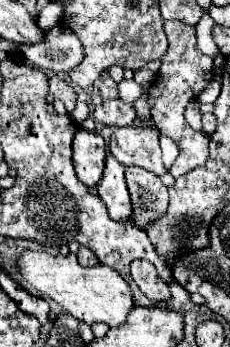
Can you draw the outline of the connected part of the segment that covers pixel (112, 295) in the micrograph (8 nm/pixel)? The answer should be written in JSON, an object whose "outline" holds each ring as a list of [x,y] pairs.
{"outline":[[[24,249],[16,265],[20,269],[20,275],[34,285],[42,297],[48,297],[62,305],[66,313],[70,313],[76,319],[90,323],[104,321],[110,327],[116,327],[126,321],[130,309],[132,309],[132,293],[130,287],[126,287],[126,281],[118,275],[118,271],[106,267],[106,265],[94,265],[94,267],[82,267],[76,261],[74,253],[68,255],[52,255],[46,251],[34,251],[34,249]]]}

